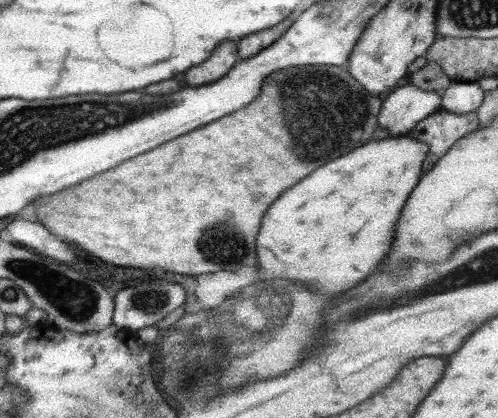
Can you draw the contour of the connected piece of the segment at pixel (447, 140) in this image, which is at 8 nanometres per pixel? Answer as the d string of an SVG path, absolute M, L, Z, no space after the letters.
M441 108L419 121L407 135L428 146L423 159L422 174L427 172L457 139L472 133L480 124L476 110L458 115Z

